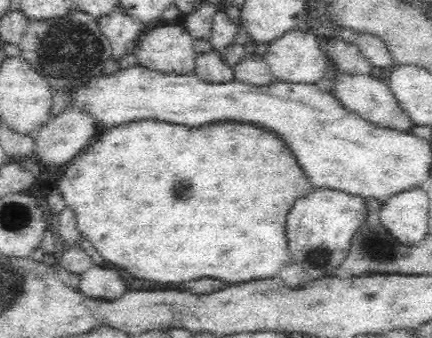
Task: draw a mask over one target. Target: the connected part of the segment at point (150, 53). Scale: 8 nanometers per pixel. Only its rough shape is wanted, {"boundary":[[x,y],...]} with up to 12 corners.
{"boundary":[[159,25],[137,40],[143,69],[192,74],[193,36]]}

